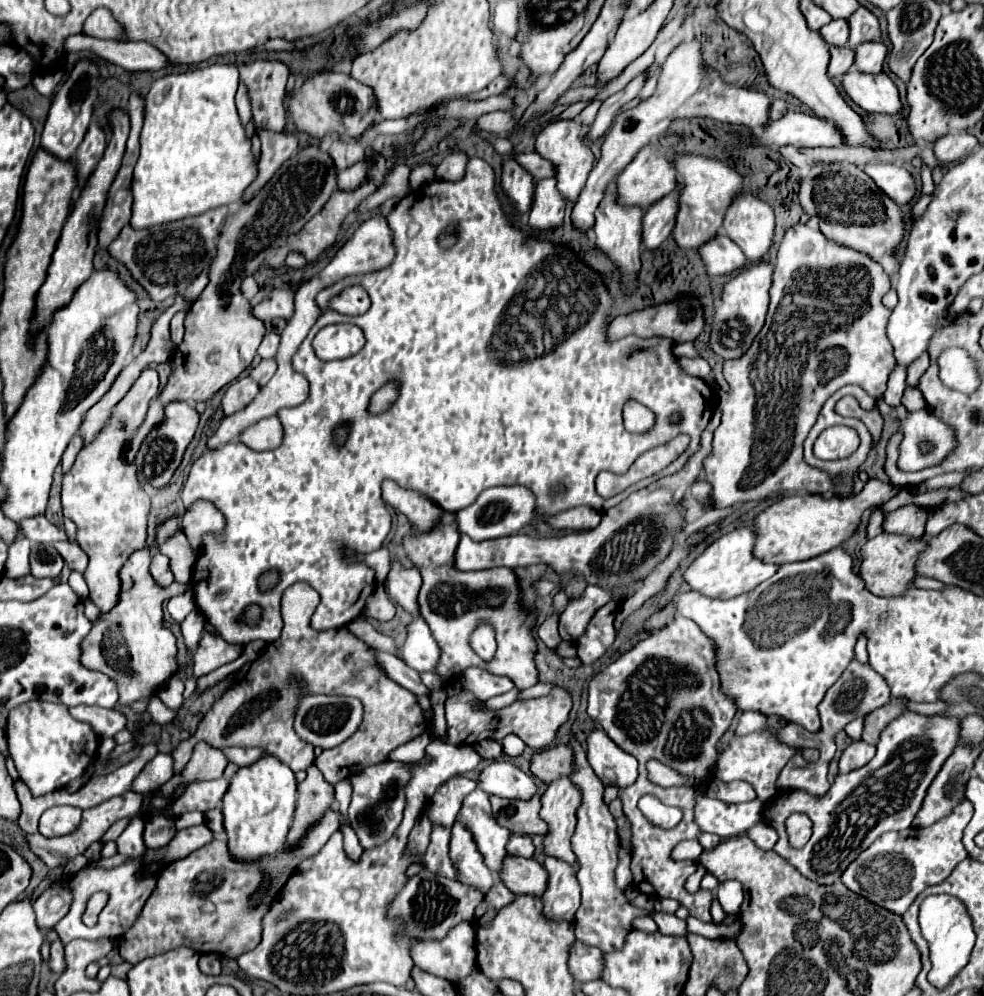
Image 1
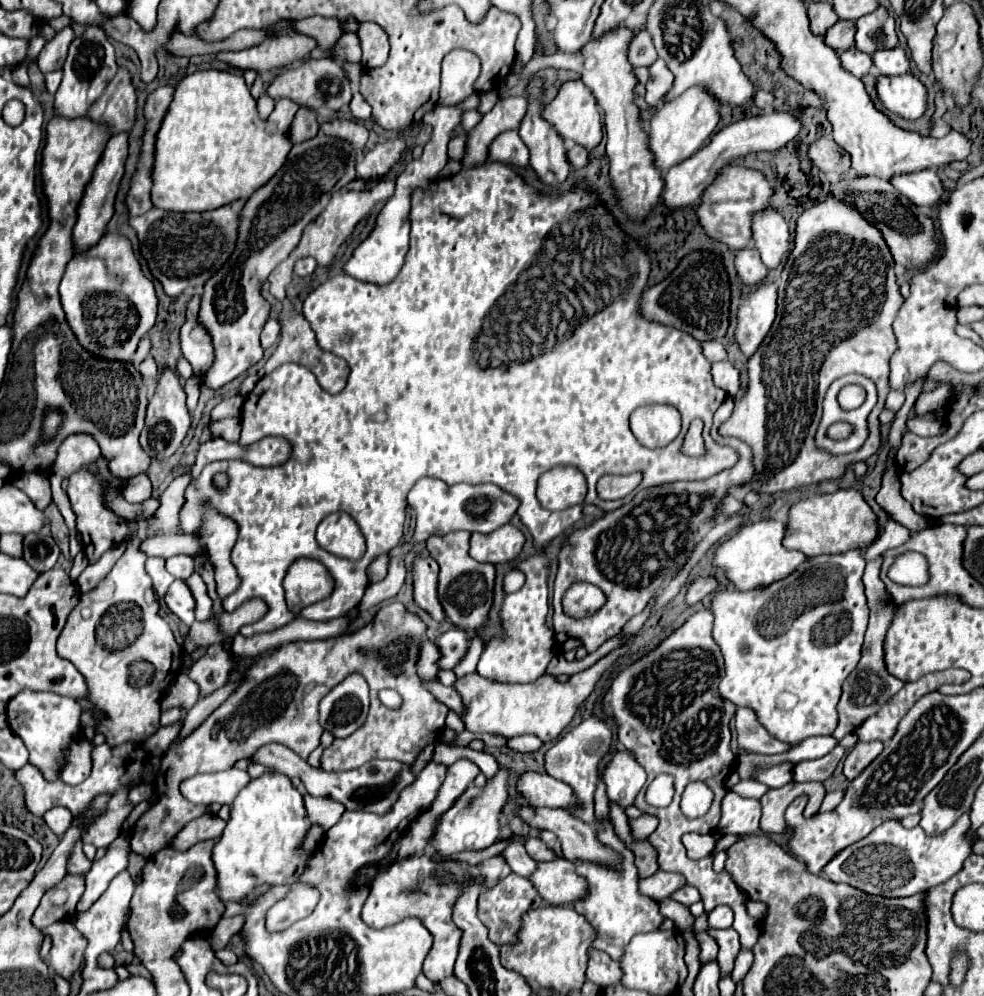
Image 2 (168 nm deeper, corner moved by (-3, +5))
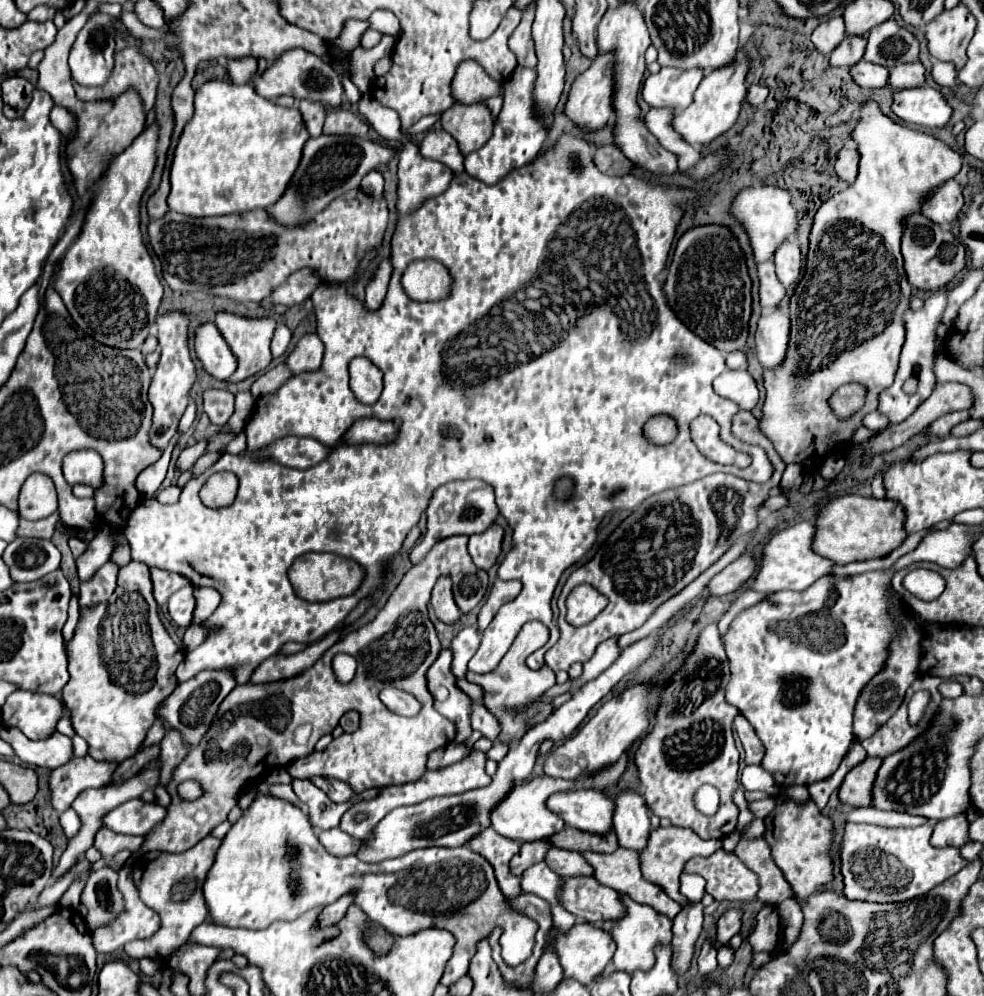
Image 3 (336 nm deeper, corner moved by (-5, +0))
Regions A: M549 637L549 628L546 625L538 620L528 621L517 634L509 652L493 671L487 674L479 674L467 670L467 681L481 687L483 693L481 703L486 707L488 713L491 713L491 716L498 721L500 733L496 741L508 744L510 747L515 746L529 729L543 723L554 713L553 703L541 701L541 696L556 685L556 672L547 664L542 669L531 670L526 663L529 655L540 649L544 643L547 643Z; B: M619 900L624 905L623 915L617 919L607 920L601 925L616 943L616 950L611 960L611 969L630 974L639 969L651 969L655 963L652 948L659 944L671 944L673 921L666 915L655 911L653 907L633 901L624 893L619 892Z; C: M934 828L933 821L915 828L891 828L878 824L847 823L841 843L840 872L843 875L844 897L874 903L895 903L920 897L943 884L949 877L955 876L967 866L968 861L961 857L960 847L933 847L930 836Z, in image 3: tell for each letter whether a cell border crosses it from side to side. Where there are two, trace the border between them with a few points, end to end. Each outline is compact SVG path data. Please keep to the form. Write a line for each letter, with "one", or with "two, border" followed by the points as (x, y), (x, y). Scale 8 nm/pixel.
A: one
B: one
C: one

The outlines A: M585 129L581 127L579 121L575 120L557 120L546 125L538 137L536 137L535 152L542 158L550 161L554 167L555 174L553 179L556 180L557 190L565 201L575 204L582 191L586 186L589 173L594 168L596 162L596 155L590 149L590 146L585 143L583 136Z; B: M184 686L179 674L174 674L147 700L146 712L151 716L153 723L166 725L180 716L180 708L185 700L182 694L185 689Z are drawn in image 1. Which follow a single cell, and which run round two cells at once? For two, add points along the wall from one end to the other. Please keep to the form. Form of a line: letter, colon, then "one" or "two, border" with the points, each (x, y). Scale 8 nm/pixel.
A: one
B: two, border (154, 694), (167, 707), (179, 709)

